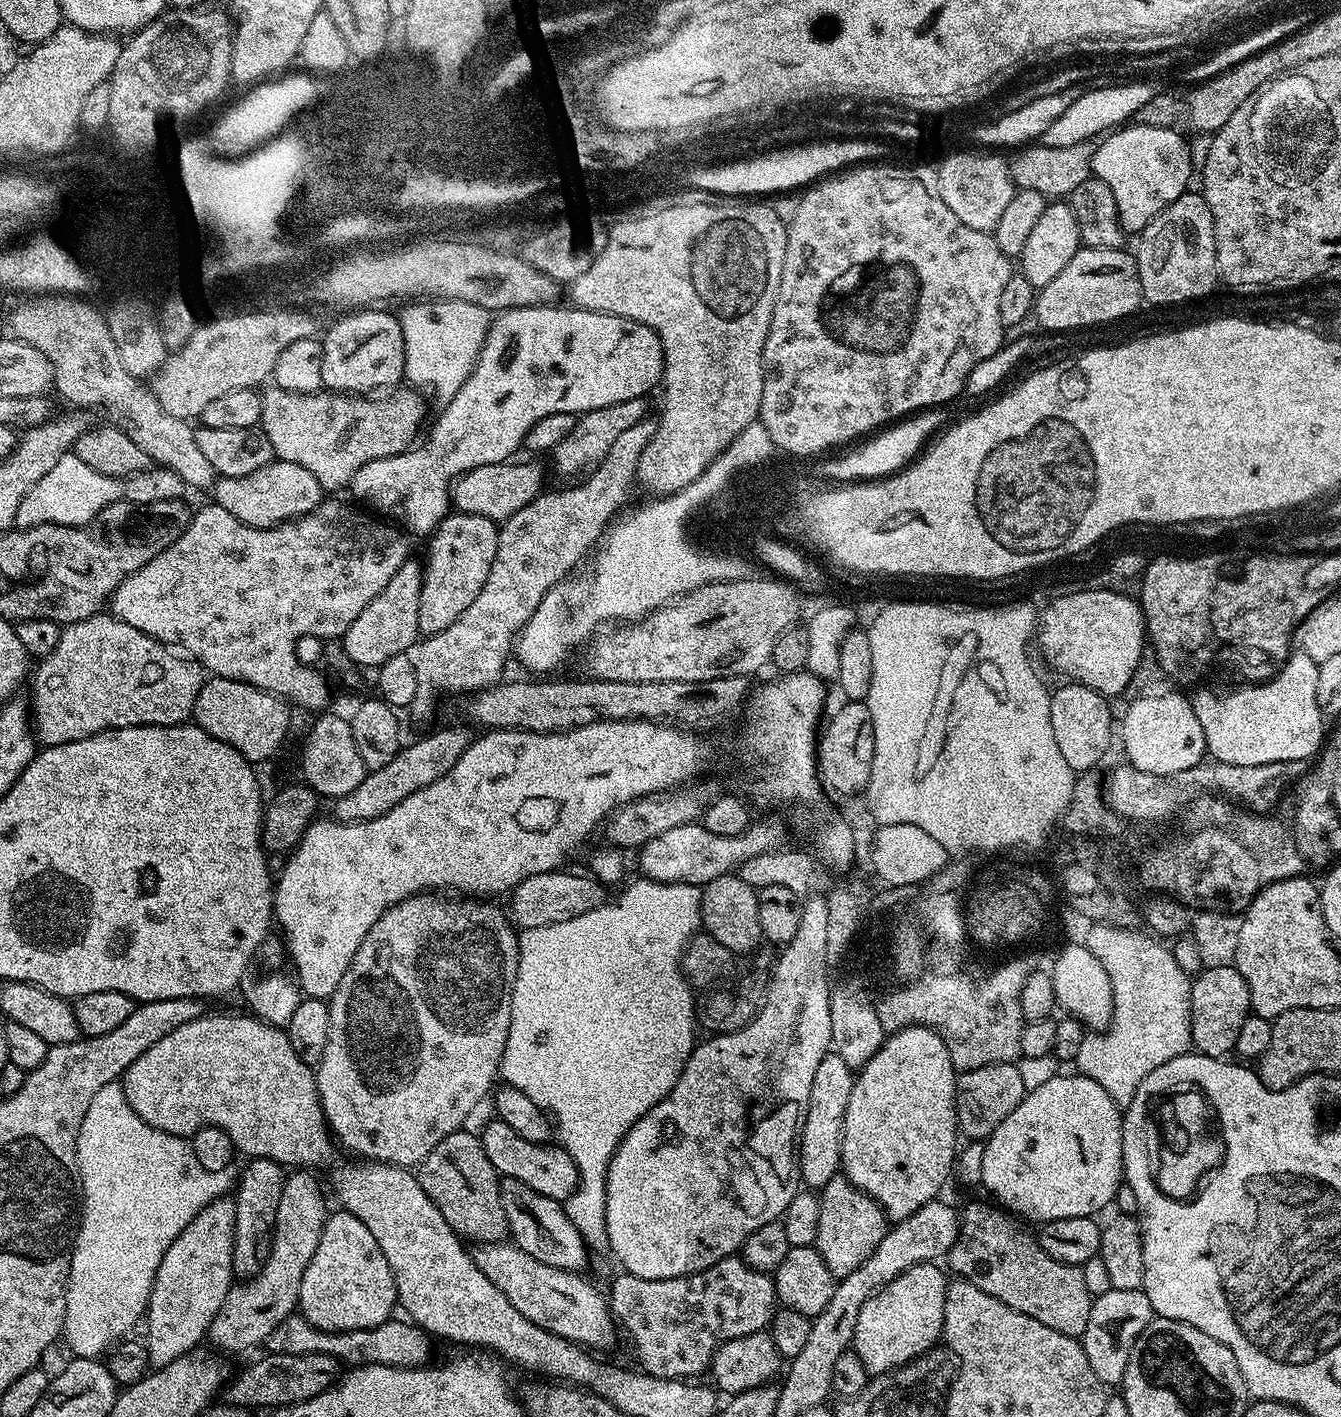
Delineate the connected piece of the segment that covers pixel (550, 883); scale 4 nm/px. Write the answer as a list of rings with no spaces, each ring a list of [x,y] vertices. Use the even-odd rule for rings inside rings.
[[[553,870],[527,876],[517,888],[510,893],[512,908],[510,919],[517,929],[537,928],[547,924],[566,922],[570,918],[578,918],[590,910],[606,903],[605,885],[591,875],[579,876],[576,872]]]

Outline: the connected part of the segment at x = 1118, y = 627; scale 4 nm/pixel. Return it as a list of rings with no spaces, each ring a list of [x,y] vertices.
[[[1084,586],[1079,592],[1058,597],[1043,607],[1034,640],[1040,643],[1045,662],[1064,678],[1093,688],[1106,698],[1119,697],[1146,656],[1144,612],[1123,591]]]

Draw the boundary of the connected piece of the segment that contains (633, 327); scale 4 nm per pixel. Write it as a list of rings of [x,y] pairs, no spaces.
[[[534,306],[533,308],[505,308],[503,312],[499,313],[489,323],[488,333],[484,336],[484,345],[478,354],[474,370],[466,378],[466,382],[462,382],[458,394],[451,396],[443,407],[441,407],[444,409],[441,410],[440,417],[433,422],[432,429],[429,430],[428,441],[421,448],[413,447],[411,450],[398,454],[397,456],[378,458],[374,462],[366,462],[366,466],[362,466],[362,470],[358,470],[358,474],[354,474],[350,485],[350,492],[353,492],[361,500],[359,503],[361,505],[369,504],[369,506],[364,506],[371,509],[373,513],[395,522],[405,533],[411,534],[413,537],[416,535],[421,536],[421,538],[427,538],[432,535],[432,531],[441,524],[445,516],[449,515],[450,493],[453,481],[464,473],[474,470],[475,467],[486,466],[490,463],[511,461],[517,455],[515,452],[518,450],[521,451],[526,434],[530,430],[530,426],[534,426],[534,422],[538,422],[542,418],[547,418],[549,414],[566,414],[567,412],[583,414],[590,410],[614,406],[614,402],[639,400],[647,397],[647,392],[655,384],[657,387],[663,381],[664,355],[662,354],[662,342],[658,338],[658,334],[654,334],[654,330],[650,326],[642,326],[642,322],[634,322],[625,316],[611,316],[605,312],[591,312],[585,308],[575,306],[567,306],[568,308],[560,307]]]

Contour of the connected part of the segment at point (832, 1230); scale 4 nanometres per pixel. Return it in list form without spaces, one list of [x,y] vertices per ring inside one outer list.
[[[843,1174],[830,1178],[830,1182],[826,1182],[826,1186],[819,1189],[818,1195],[820,1209],[818,1210],[818,1232],[814,1245],[816,1252],[822,1258],[822,1262],[826,1262],[832,1276],[839,1278],[846,1274],[854,1274],[854,1270],[858,1270],[858,1266],[862,1266],[862,1262],[866,1262],[866,1258],[874,1254],[878,1242],[882,1242],[882,1238],[888,1233],[890,1221],[881,1210],[879,1202],[870,1198],[870,1194],[858,1190],[858,1186],[854,1186]]]

